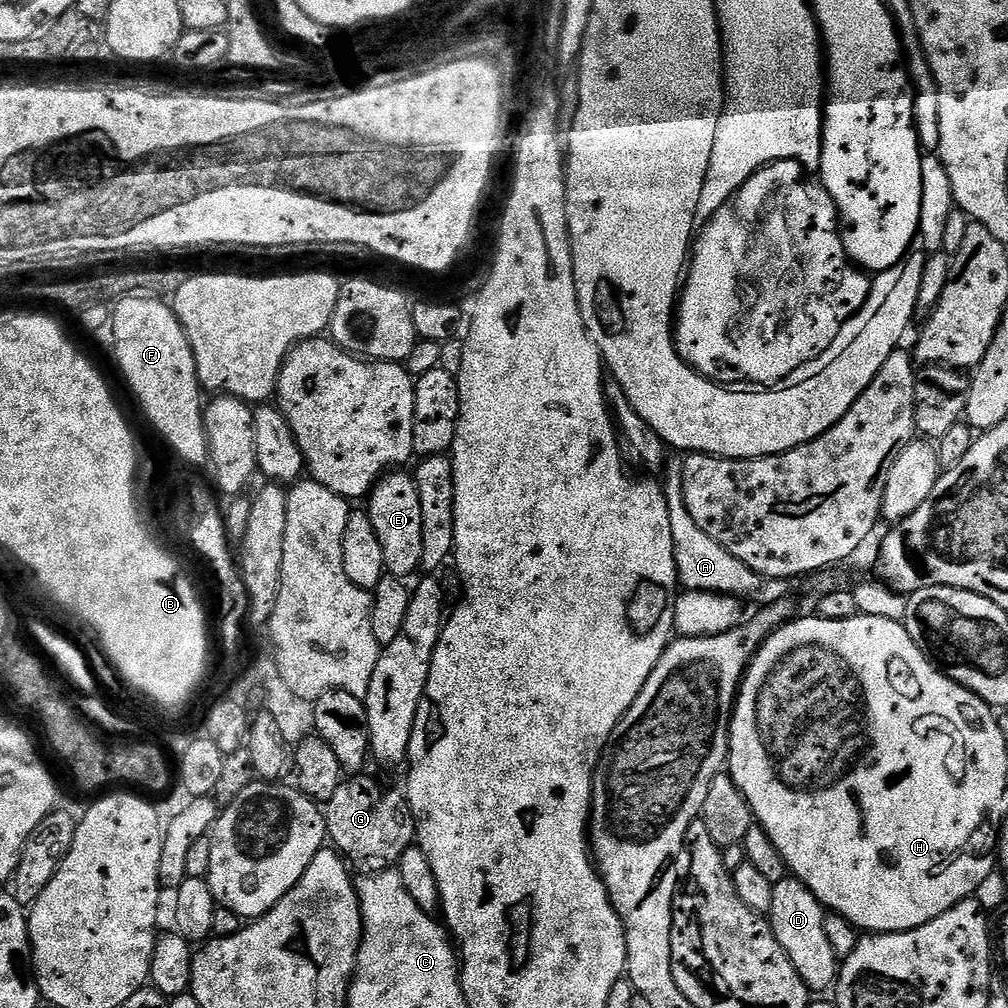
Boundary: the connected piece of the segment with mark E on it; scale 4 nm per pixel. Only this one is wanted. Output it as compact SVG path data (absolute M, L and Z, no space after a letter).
M392 470L377 480L376 487L367 497L366 511L382 542L384 567L387 575L408 578L417 567L421 567L424 558L424 539L422 538L422 506L418 502L418 486L411 475L404 470Z

